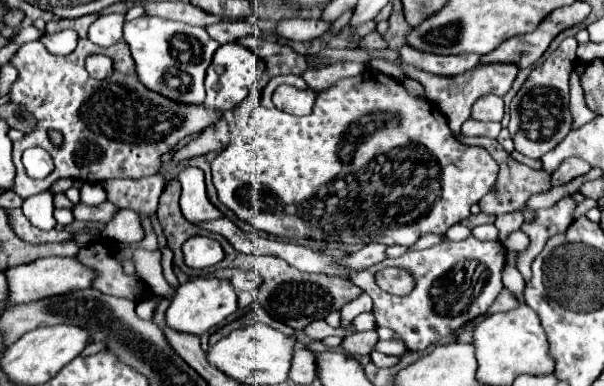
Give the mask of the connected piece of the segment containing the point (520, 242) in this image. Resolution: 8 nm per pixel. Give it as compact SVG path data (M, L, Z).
M513 232L511 233L505 242L503 242L503 245L505 245L505 248L507 251L522 251L525 250L528 247L529 239L527 239L527 235L524 234L524 232Z

